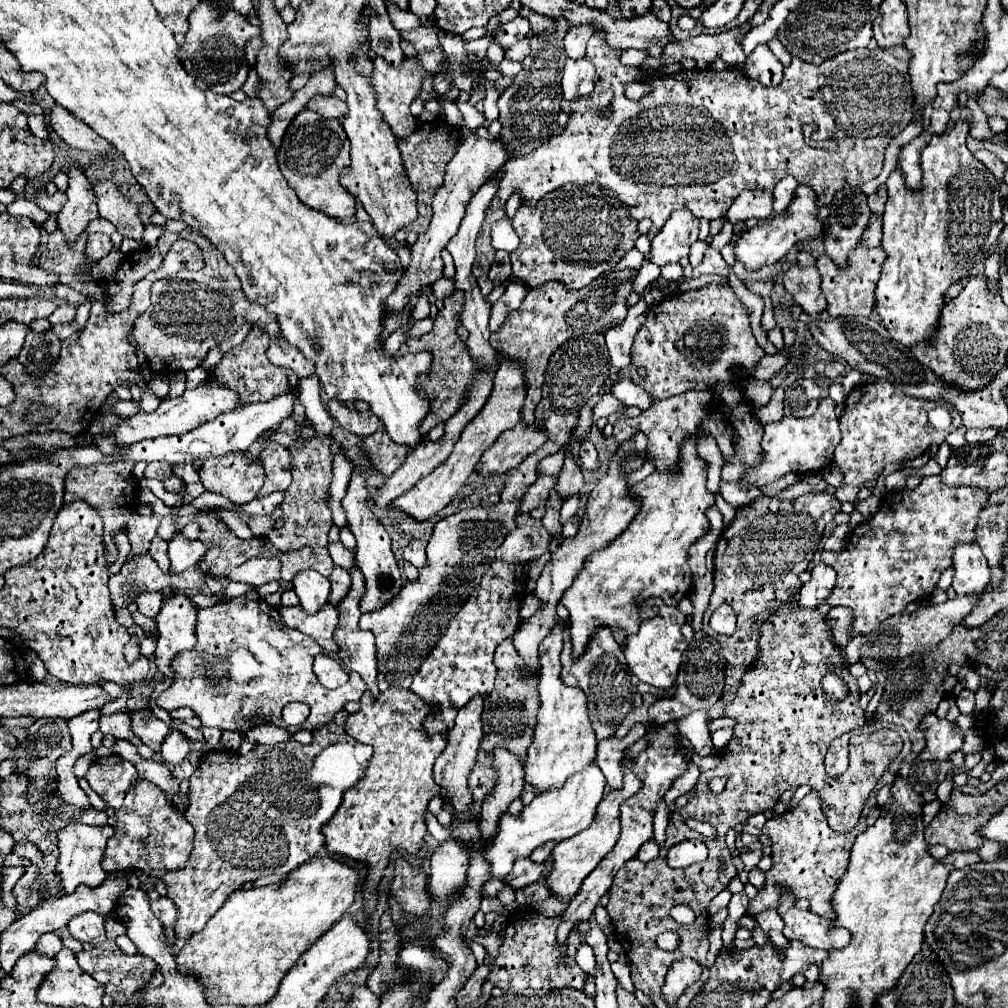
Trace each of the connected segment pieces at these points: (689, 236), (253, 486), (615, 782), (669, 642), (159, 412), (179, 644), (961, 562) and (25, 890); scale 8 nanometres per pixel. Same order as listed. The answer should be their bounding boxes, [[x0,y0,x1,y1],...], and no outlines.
[[647,210,699,266],[193,452,265,504],[597,724,647,790],[625,598,687,690],[105,382,239,446],[149,594,214,753],[953,544,991,594],[13,854,63,908]]

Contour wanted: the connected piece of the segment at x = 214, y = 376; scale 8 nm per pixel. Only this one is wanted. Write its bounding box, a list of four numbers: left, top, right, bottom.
[207,326,299,402]

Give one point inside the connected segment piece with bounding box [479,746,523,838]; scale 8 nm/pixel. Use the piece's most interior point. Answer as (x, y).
(509, 783)

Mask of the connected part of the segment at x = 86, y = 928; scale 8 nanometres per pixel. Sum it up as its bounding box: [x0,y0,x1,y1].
[67,912,105,946]

